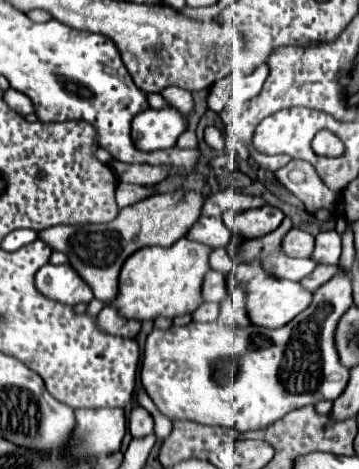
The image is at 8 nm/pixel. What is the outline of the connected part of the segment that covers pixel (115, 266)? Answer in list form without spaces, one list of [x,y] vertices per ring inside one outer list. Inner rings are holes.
[[[176,190],[172,194],[156,194],[126,206],[108,224],[84,226],[50,226],[38,234],[52,250],[68,256],[68,264],[92,288],[94,298],[110,302],[118,292],[118,274],[124,260],[144,246],[172,246],[178,238],[186,236],[190,226],[200,218],[204,196],[198,192]]]

